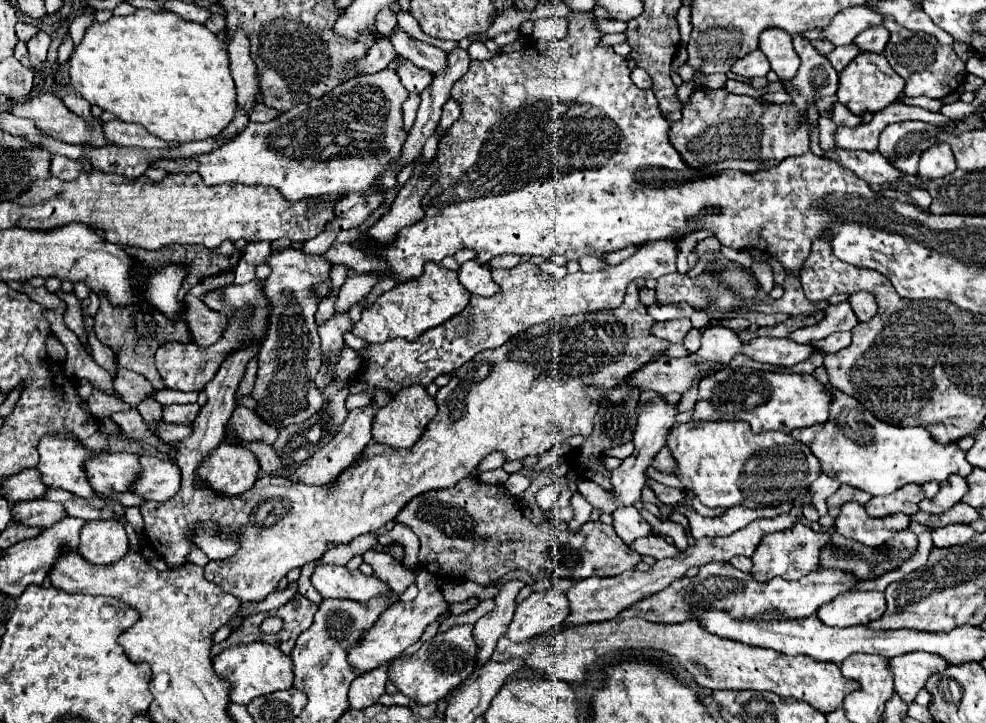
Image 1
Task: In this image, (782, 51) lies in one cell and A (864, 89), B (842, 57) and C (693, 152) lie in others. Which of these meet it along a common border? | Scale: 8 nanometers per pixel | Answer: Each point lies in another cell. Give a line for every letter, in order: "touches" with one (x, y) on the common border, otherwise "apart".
A: apart
B: apart
C: touches (799, 59)

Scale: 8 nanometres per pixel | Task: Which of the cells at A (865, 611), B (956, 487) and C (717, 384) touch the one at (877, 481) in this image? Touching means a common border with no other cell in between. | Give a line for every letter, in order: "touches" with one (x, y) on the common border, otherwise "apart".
A: apart
B: touches (952, 474)
C: touches (828, 405)

